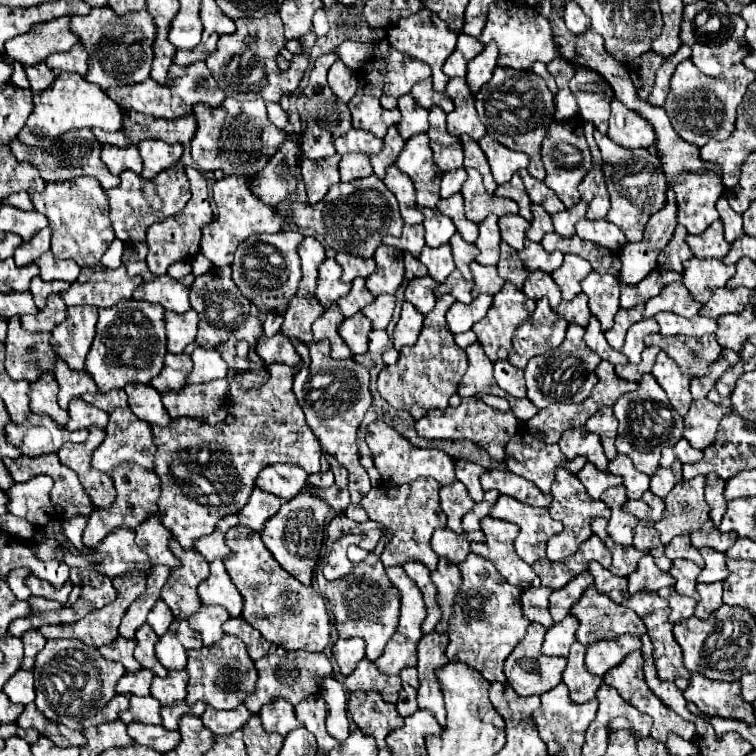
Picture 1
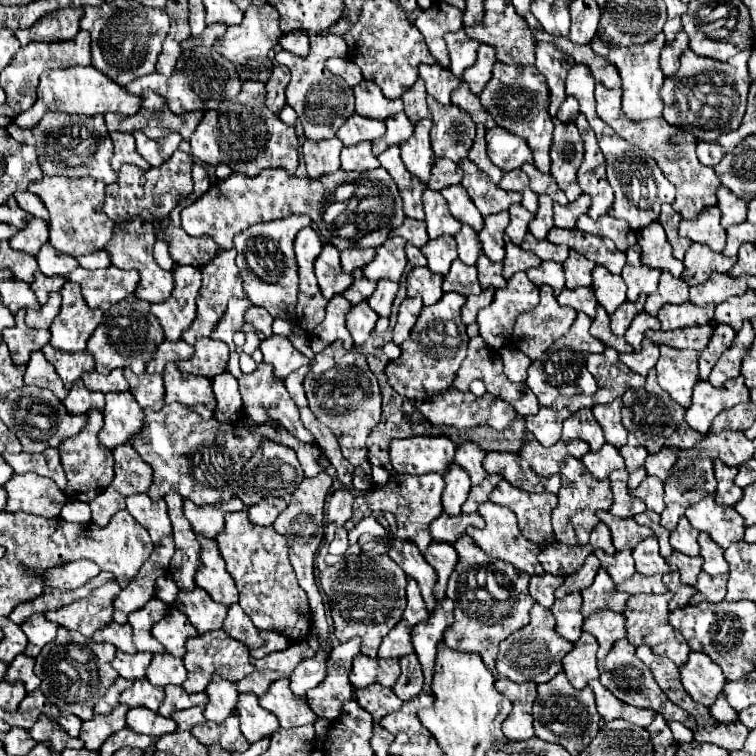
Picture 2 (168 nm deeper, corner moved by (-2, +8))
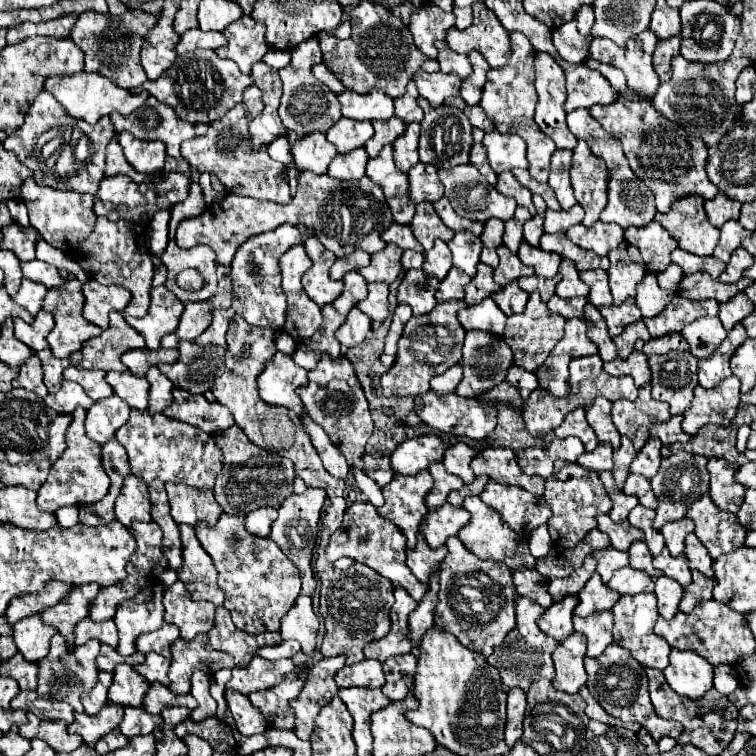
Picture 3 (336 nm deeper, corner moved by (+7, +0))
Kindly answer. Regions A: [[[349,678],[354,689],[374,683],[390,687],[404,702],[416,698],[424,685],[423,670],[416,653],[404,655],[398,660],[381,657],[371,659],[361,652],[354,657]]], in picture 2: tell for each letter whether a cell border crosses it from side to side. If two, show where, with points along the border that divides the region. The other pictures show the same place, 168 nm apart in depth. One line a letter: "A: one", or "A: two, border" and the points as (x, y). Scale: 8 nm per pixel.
A: two, border (399, 660), (400, 674), (391, 687)

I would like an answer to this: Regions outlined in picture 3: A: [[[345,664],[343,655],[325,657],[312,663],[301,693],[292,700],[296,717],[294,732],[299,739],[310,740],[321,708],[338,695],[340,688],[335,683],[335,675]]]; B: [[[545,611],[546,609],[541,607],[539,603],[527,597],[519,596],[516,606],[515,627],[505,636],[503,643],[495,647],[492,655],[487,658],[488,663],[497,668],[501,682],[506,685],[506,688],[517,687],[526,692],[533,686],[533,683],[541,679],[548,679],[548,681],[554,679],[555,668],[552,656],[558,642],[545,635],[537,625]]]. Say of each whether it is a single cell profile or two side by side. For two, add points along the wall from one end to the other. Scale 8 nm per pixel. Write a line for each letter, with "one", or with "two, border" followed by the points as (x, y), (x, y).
A: one
B: one

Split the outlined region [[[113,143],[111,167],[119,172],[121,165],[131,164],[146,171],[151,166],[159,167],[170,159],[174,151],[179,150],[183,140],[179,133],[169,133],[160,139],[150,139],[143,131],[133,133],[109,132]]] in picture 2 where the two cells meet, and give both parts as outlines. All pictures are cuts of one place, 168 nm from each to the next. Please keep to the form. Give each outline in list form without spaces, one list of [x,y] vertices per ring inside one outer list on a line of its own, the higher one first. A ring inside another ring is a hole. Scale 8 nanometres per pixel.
[[[134,131],[132,133],[136,149],[144,160],[152,167],[159,167],[162,163],[170,159],[174,151],[179,150],[180,142],[183,140],[179,133],[169,133],[160,139],[150,139],[143,131]]]
[[[114,131],[109,132],[109,135],[113,143],[111,167],[113,167],[114,171],[119,172],[121,165],[125,164],[134,165],[144,171],[151,167],[151,165],[144,160],[144,157],[138,153],[132,133]]]

